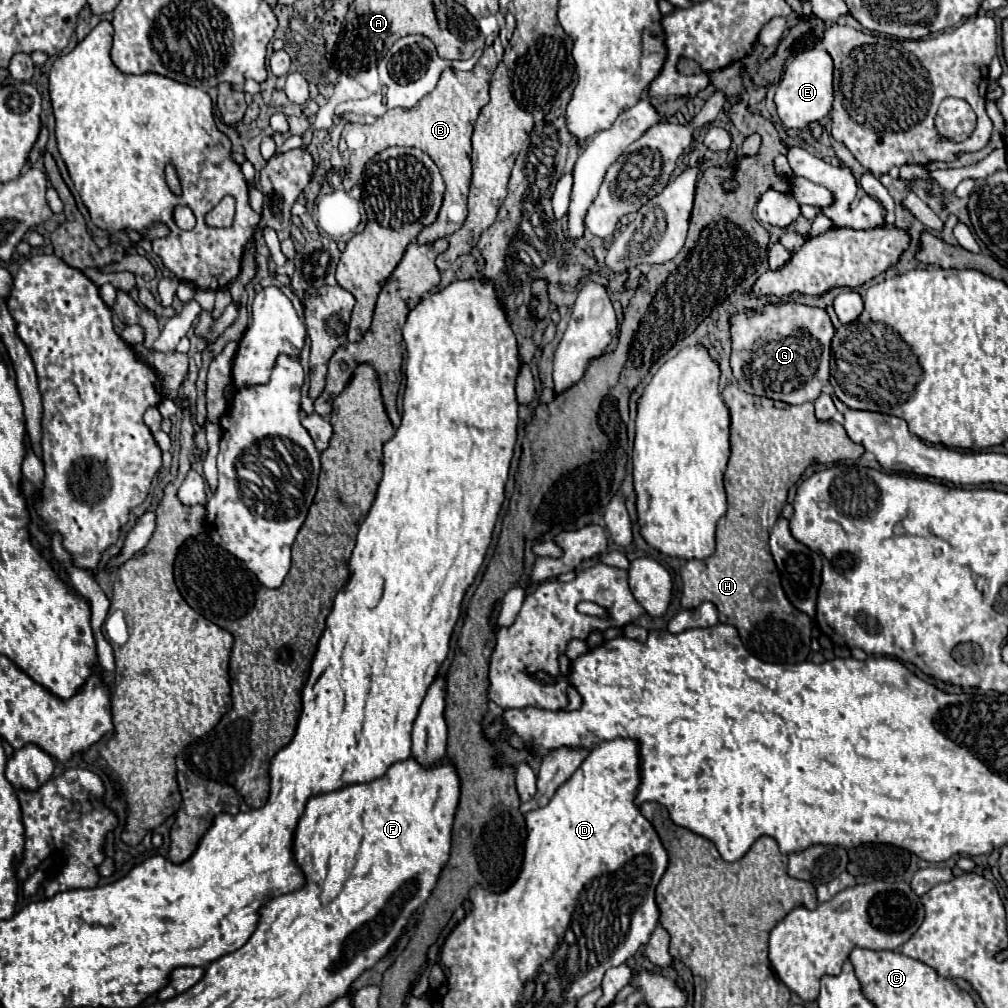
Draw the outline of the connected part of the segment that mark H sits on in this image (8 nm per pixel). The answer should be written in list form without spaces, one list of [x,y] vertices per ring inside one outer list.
[[[737,385],[723,389],[723,399],[731,411],[731,457],[725,471],[727,513],[717,521],[717,549],[711,557],[699,561],[689,559],[681,567],[683,579],[683,609],[695,609],[703,601],[711,601],[719,609],[719,623],[733,625],[745,649],[767,663],[803,663],[809,655],[811,643],[811,619],[797,611],[785,597],[775,561],[769,550],[769,534],[780,517],[787,499],[787,489],[795,485],[801,473],[813,463],[835,463],[841,459],[857,459],[865,449],[849,439],[845,429],[837,421],[819,421],[813,413],[813,403],[787,405],[781,401],[749,395]]]

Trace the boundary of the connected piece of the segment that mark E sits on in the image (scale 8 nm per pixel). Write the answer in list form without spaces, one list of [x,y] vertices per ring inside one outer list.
[[[823,47],[801,51],[785,67],[785,73],[775,91],[777,115],[789,129],[805,129],[811,121],[821,121],[833,103],[833,59]]]

